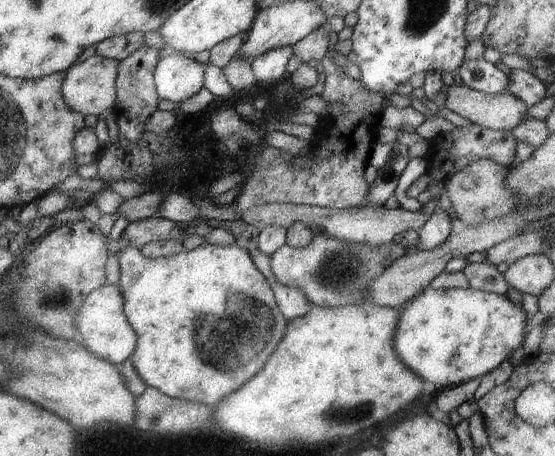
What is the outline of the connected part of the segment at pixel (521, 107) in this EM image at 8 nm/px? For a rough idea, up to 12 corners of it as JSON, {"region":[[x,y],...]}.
{"region":[[449,86],[445,106],[485,129],[513,131],[527,104],[489,95]]}

